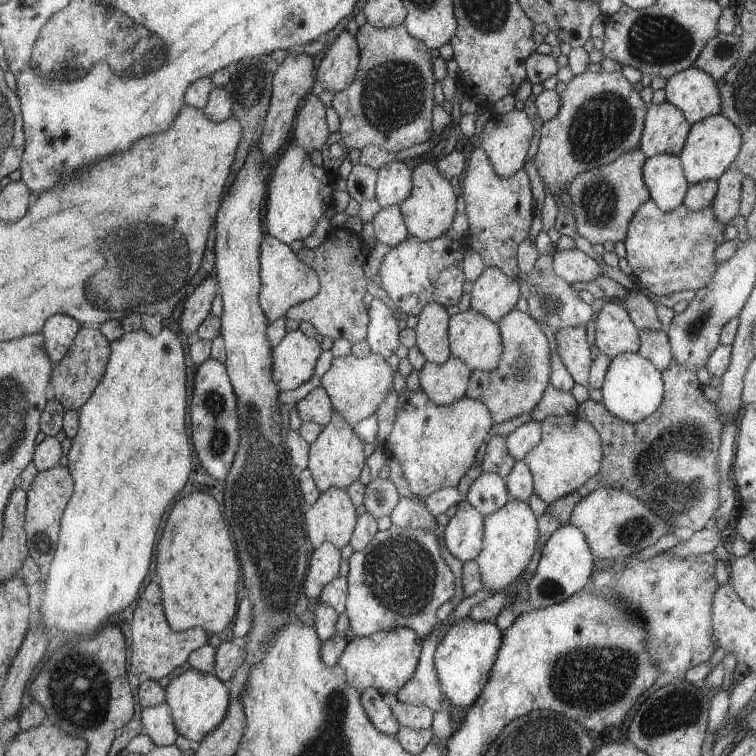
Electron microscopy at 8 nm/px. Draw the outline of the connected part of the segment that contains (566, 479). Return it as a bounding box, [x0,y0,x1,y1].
[524,413,602,504]

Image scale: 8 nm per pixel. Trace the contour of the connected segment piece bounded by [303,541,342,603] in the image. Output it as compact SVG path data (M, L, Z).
M326 541L314 550L313 557L310 558L309 572L305 576L306 590L303 590L308 599L314 603L318 601L324 586L339 576L340 562L340 550L334 543Z

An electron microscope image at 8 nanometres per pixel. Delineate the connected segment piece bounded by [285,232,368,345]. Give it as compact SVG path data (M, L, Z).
M331 232L317 248L301 248L298 254L304 262L317 271L322 288L316 297L294 305L285 313L285 318L292 318L296 322L310 322L318 334L328 336L334 341L344 338L353 345L366 340L368 324L358 324L358 318L366 314L366 306L362 302L362 298L366 296L366 276L364 276L366 252L364 248L354 248L346 240L334 236Z

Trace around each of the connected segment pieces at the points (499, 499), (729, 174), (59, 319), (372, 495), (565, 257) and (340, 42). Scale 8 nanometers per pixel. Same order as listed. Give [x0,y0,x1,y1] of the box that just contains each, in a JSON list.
[[465,472,510,516],[711,169,746,224],[41,314,81,362],[363,478,400,519],[553,249,600,282],[318,30,358,93]]

